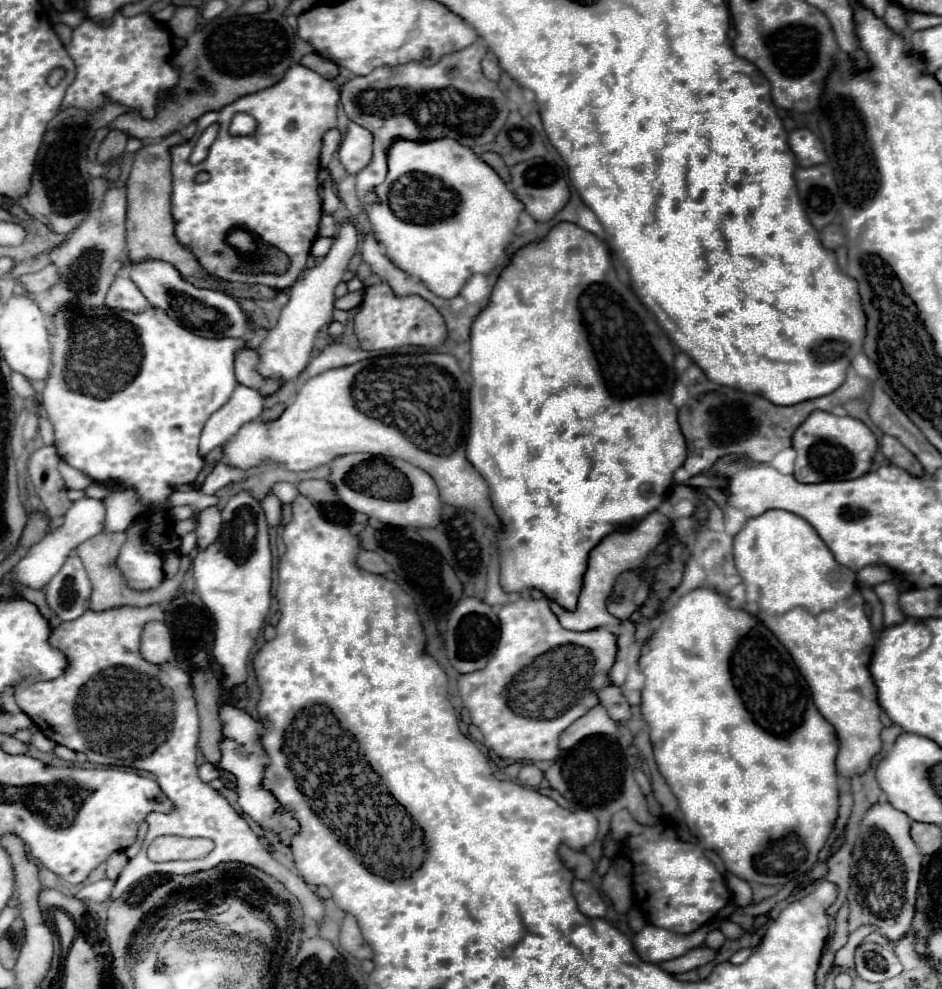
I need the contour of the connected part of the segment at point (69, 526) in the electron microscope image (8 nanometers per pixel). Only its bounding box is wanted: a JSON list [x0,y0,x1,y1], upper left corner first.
[4,499,106,589]

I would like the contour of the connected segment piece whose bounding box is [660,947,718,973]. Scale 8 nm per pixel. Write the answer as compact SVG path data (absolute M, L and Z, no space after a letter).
M696 947L692 951L688 951L686 955L678 957L678 959L672 959L672 961L664 961L660 963L660 967L668 973L684 973L684 971L690 971L690 969L696 969L696 967L702 967L710 961L714 961L718 955L716 949L710 949L710 947Z

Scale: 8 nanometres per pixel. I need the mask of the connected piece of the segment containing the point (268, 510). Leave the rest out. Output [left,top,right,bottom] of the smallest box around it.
[260,495,282,527]

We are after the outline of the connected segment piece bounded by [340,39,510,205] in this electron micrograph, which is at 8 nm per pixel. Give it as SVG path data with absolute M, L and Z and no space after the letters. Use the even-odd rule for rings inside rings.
M484 41L444 55L434 65L410 61L398 67L376 67L370 75L354 77L340 87L340 103L350 121L366 127L372 137L372 161L356 175L356 191L362 205L376 201L376 185L386 177L386 149L394 137L438 139L452 137L466 147L486 145L506 123L510 103L498 85L484 77L480 61L486 55Z

